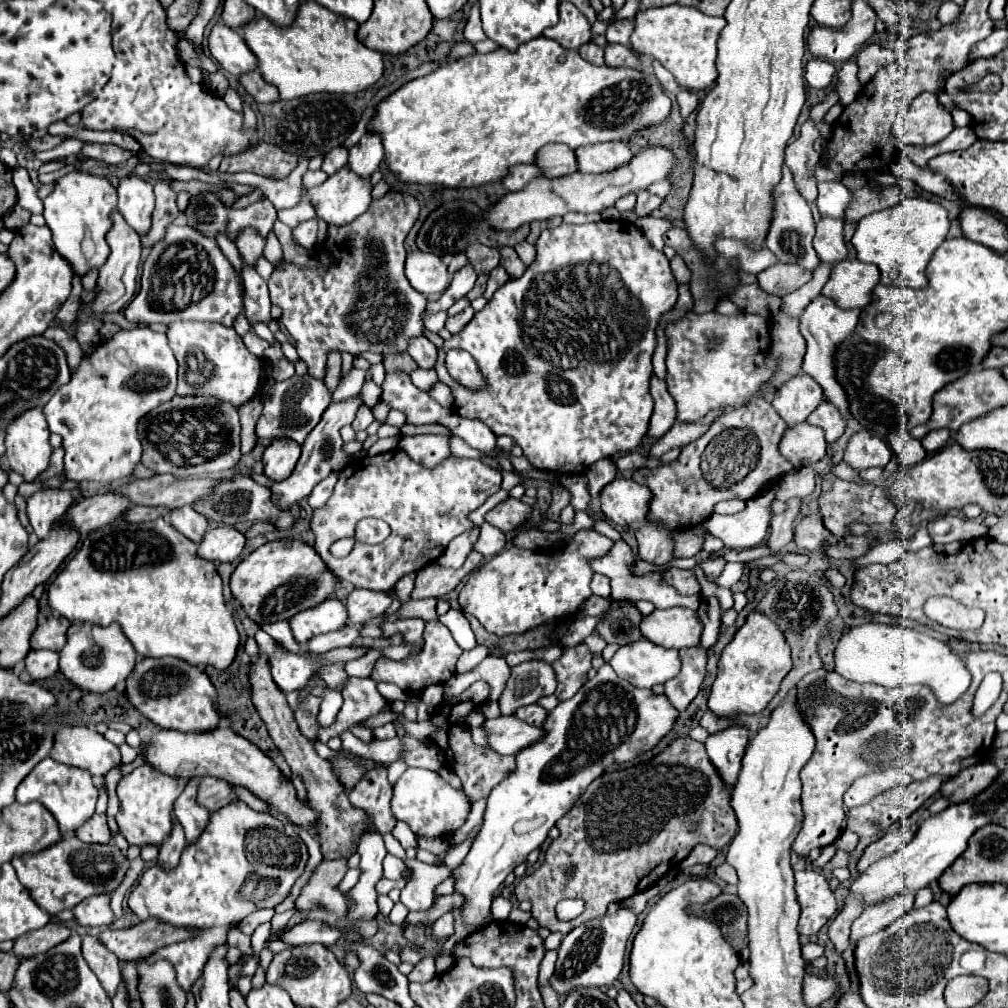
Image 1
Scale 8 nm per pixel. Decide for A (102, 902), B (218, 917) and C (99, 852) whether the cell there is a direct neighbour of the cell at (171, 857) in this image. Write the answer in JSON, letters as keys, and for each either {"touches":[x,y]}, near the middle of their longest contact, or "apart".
{"A":"apart","B":{"touches":[175,866]},"C":"apart"}

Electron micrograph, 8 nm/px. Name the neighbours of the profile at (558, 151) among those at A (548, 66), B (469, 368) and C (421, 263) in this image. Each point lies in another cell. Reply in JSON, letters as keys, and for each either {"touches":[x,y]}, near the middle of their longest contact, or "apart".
{"A":{"touches":[550,143]},"B":"apart","C":"apart"}

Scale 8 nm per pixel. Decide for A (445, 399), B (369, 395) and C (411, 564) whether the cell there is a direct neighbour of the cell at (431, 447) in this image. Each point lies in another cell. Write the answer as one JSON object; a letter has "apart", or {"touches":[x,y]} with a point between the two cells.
{"A":"apart","B":"apart","C":{"touches":[420,463]}}

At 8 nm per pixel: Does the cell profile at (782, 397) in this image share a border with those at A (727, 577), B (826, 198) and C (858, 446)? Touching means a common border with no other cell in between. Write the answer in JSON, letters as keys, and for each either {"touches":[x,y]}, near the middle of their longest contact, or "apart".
{"A":"apart","B":"apart","C":"apart"}

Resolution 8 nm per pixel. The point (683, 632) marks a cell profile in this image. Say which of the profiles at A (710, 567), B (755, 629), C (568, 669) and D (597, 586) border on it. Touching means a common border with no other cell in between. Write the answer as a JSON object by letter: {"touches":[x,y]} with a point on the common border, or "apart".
{"A":"apart","B":"apart","C":"apart","D":"apart"}

